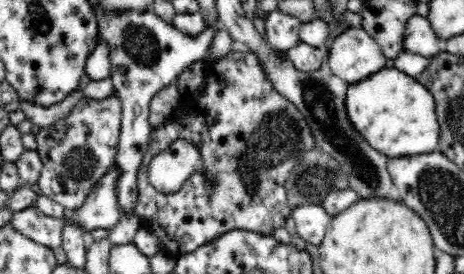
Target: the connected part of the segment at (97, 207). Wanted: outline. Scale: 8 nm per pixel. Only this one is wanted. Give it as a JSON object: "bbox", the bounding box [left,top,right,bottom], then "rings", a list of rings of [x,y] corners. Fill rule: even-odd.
{"bbox":[64,163,121,231],"rings":[[[113,163],[102,178],[91,188],[85,203],[79,209],[66,213],[64,218],[77,220],[85,231],[95,228],[111,228],[118,220],[117,185],[121,177],[121,168]]]}

